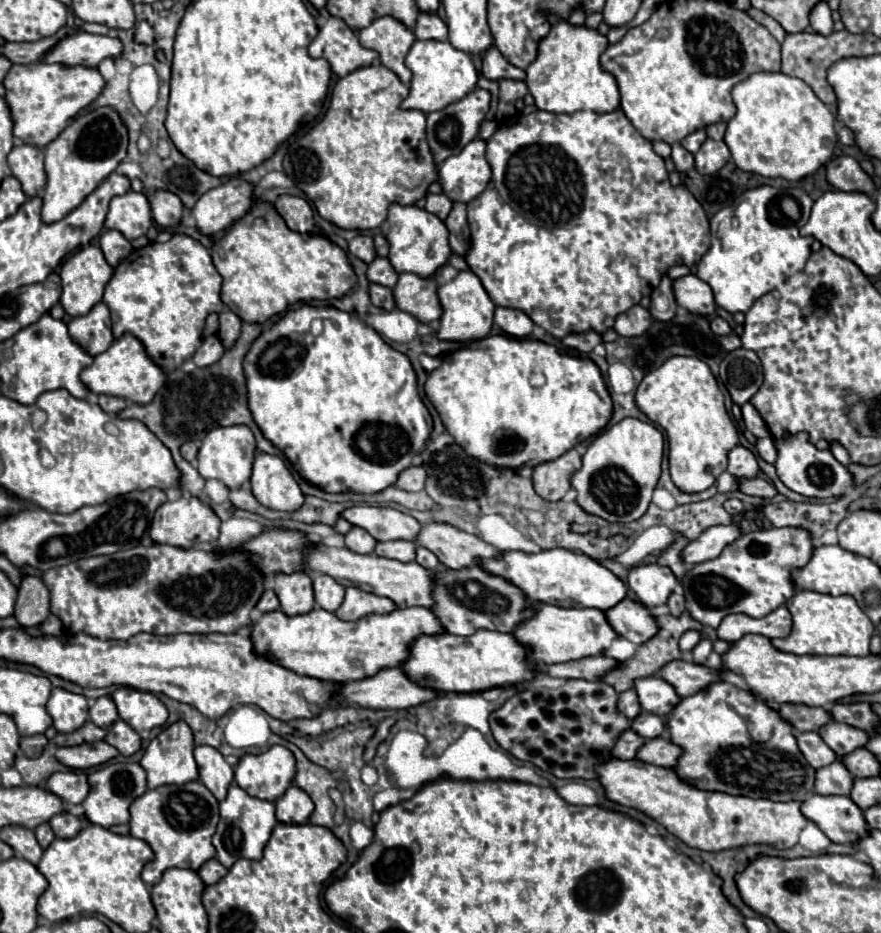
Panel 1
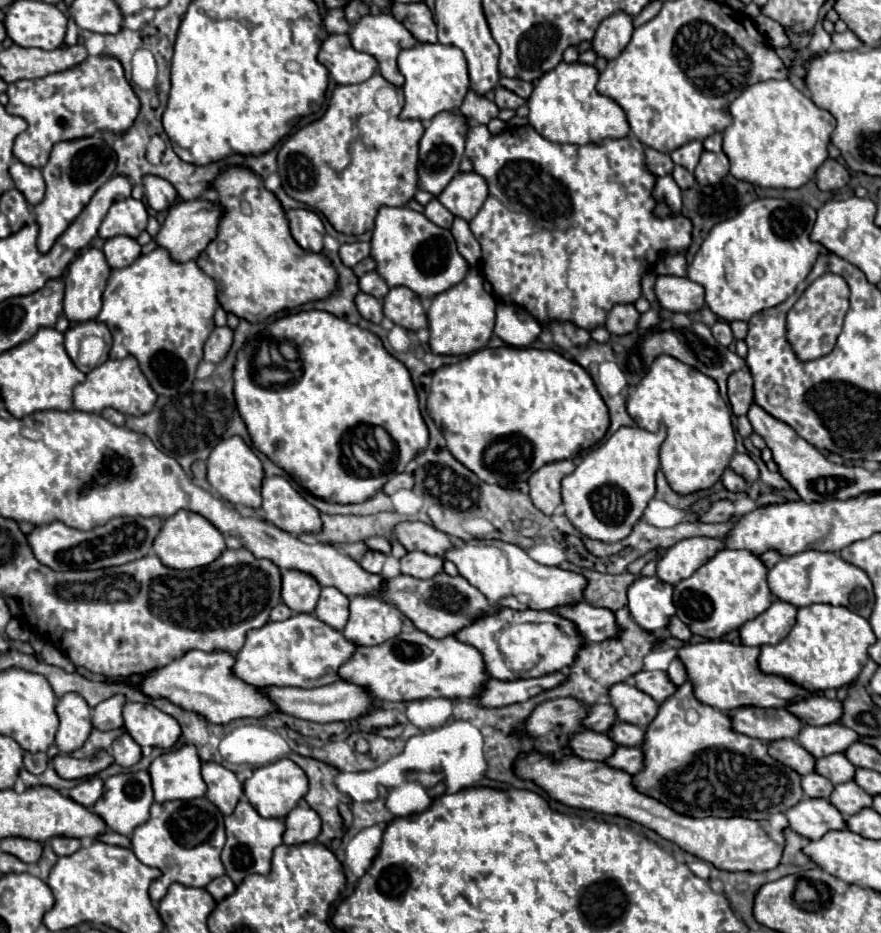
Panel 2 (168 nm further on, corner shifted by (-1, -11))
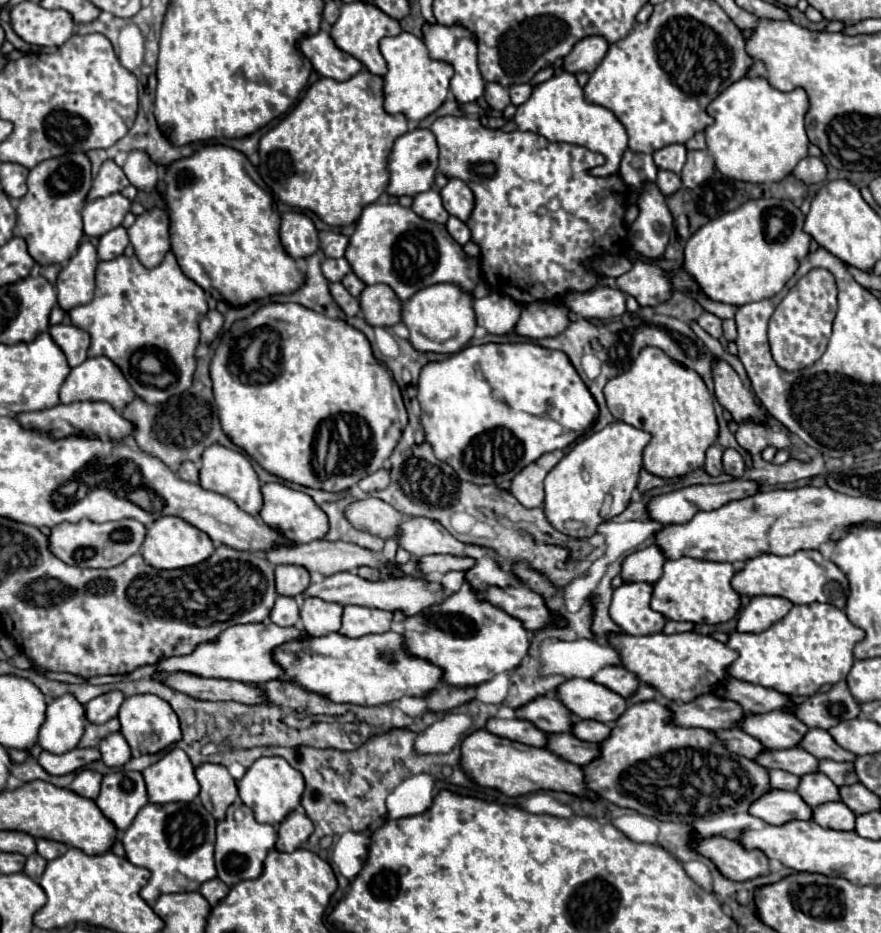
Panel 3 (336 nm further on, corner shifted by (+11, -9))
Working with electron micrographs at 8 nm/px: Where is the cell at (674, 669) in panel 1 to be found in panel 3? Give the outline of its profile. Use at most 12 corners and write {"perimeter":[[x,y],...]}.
{"perimeter":[[624,666],[602,668],[592,680],[624,698],[636,694],[638,676]]}

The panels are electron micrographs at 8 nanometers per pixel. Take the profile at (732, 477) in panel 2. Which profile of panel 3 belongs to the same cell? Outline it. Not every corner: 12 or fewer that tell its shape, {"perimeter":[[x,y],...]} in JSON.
{"perimeter":[[722,446],[708,448],[704,470],[710,476],[724,474]]}

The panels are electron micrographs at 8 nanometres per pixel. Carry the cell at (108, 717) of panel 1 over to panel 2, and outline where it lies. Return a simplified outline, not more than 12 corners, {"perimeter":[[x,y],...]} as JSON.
{"perimeter":[[116,694],[92,712],[98,730],[122,728],[126,698]]}

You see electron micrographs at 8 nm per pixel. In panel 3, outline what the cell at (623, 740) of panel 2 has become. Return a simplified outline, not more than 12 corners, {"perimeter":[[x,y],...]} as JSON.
{"perimeter":[[576,720],[574,736],[602,744],[612,726],[594,720]]}

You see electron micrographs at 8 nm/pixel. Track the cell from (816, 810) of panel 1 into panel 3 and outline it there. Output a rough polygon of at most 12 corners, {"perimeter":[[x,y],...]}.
{"perimeter":[[772,790],[750,806],[750,814],[772,826],[812,820],[798,792]]}

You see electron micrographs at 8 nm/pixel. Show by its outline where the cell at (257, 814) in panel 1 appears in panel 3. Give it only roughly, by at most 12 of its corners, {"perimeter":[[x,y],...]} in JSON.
{"perimeter":[[242,800],[216,826],[214,860],[228,886],[258,878],[278,838]]}

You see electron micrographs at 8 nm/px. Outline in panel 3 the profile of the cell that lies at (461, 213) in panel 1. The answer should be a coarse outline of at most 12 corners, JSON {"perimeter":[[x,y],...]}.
{"perimeter":[[448,218],[446,230],[460,246],[470,240],[462,220]]}

